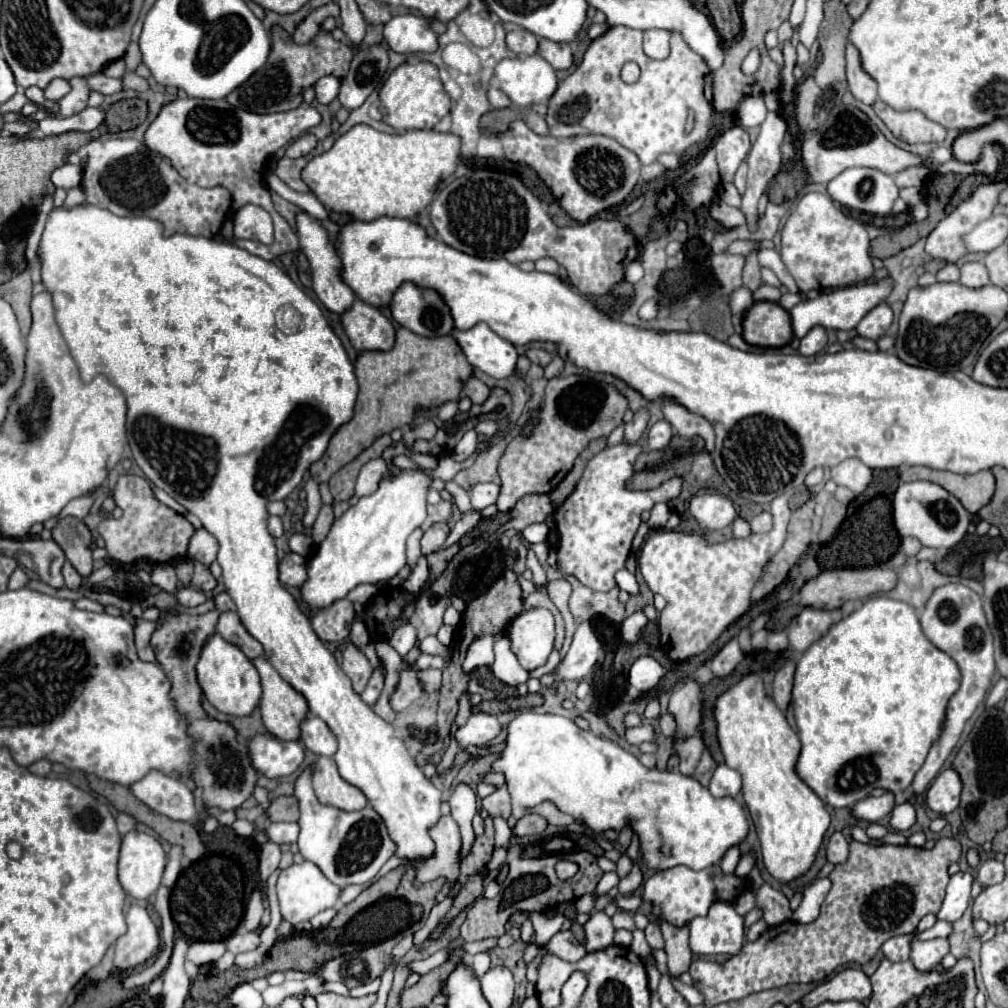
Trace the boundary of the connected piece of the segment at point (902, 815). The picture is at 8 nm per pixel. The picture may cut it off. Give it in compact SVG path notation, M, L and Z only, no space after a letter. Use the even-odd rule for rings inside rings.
M904 801L904 803L898 803L892 811L892 817L890 817L890 827L892 831L908 831L912 825L916 823L916 809L914 809L914 803L912 801Z

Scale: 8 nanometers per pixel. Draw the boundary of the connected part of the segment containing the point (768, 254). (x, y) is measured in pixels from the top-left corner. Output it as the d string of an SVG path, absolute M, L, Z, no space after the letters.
M760 249L760 251L758 251L758 263L760 263L760 267L772 269L772 271L776 273L776 277L780 279L780 283L782 283L784 287L788 287L790 293L798 293L798 291L800 291L800 289L796 287L792 275L786 271L786 267L784 267L784 263L782 263L782 259L780 259L780 253L778 253L776 249Z

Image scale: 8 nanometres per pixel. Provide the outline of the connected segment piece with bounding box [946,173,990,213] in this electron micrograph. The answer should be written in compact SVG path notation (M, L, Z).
M982 173L968 175L968 177L962 181L962 185L958 187L958 191L954 193L954 197L952 197L950 205L946 207L946 211L948 211L948 213L954 211L954 209L958 207L958 203L962 203L964 199L968 199L968 197L970 197L982 183L990 183L990 177L986 177L986 175L982 175Z

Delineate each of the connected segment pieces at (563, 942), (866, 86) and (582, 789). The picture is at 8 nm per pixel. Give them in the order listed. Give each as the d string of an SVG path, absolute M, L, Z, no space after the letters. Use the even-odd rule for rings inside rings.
M558 931L548 943L546 943L548 953L558 955L564 961L580 961L588 951L584 945L576 941L572 931Z
M848 43L846 47L846 75L848 75L848 87L852 95L868 105L874 105L874 101L878 99L876 81L864 71L860 63L860 53L852 43Z
M518 711L516 717L506 725L508 727L508 737L506 737L506 749L502 751L502 757L494 761L492 769L494 771L502 771L506 775L506 785L508 785L508 791L510 791L510 797L512 797L512 815L516 819L524 817L526 815L526 809L534 807L534 805L540 805L542 801L552 801L562 813L568 813L572 815L574 819L582 821L586 827L590 827L592 831L596 833L602 833L602 831L608 831L608 829L614 829L614 831L622 831L624 827L630 825L630 829L638 835L638 841L640 841L640 851L642 851L642 861L646 867L650 869L670 869L674 865L686 865L690 869L704 869L704 867L710 867L714 863L720 863L722 855L726 853L728 847L732 845L738 845L746 835L748 835L748 821L746 821L746 815L744 815L744 809L732 799L732 797L722 797L722 799L716 799L710 795L710 791L700 785L694 777L688 777L688 775L682 775L680 771L660 771L658 767L644 767L638 757L634 757L630 751L626 751L624 747L620 747L618 743L610 741L610 739L602 739L590 731L584 731L580 729L572 719L566 719L562 715L538 715L538 713L532 713L532 711Z

